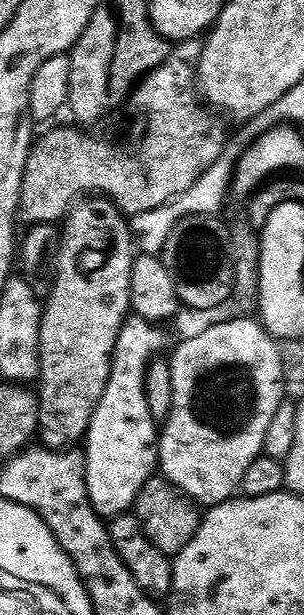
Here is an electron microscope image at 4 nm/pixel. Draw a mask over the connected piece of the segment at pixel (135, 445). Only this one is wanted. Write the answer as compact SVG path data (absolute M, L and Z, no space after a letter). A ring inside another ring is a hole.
M130 317L117 337L117 351L113 356L113 370L105 383L105 391L93 409L89 433L83 439L85 487L89 502L102 519L112 520L134 509L139 492L155 470L155 439L159 430L153 427L153 414L145 399L145 370L128 346L142 346L145 350L161 350L165 334L160 325L143 318Z

